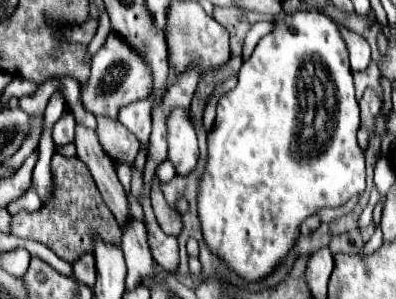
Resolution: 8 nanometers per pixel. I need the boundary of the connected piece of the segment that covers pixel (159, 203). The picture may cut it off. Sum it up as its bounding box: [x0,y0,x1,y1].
[152,177,182,235]

